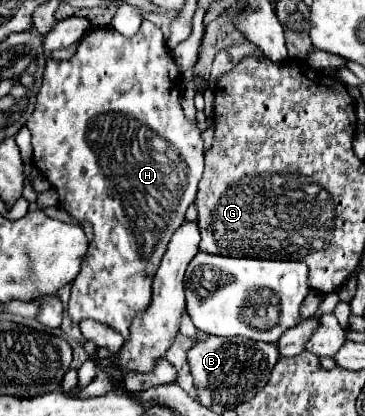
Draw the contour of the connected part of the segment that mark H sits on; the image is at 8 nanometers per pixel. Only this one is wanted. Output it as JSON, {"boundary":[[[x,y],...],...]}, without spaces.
{"boundary":[[[143,21],[141,29],[133,37],[125,37],[125,35],[117,33],[115,29],[93,29],[81,39],[77,53],[69,61],[57,61],[51,57],[47,59],[47,67],[45,67],[45,75],[43,75],[43,87],[39,89],[35,111],[33,111],[31,119],[27,121],[27,127],[33,135],[33,161],[35,161],[37,169],[57,189],[61,207],[65,211],[69,207],[69,215],[73,219],[89,221],[93,225],[93,233],[95,233],[93,241],[91,241],[91,249],[87,251],[87,255],[83,259],[79,277],[71,285],[71,297],[69,297],[67,313],[69,313],[71,321],[75,321],[75,323],[81,323],[83,319],[101,321],[101,323],[113,327],[115,331],[119,331],[123,335],[123,339],[127,339],[127,335],[129,335],[131,319],[135,319],[135,315],[143,313],[145,307],[151,305],[151,283],[153,283],[155,271],[159,269],[159,263],[161,263],[161,257],[163,257],[165,247],[169,243],[169,237],[179,227],[179,223],[183,223],[187,207],[195,201],[197,183],[199,183],[201,173],[203,173],[201,131],[195,125],[191,125],[183,115],[183,107],[179,101],[181,91],[175,83],[175,77],[179,77],[179,69],[177,69],[169,49],[165,47],[165,37],[163,37],[161,29],[157,25],[153,25],[151,21]]]}

